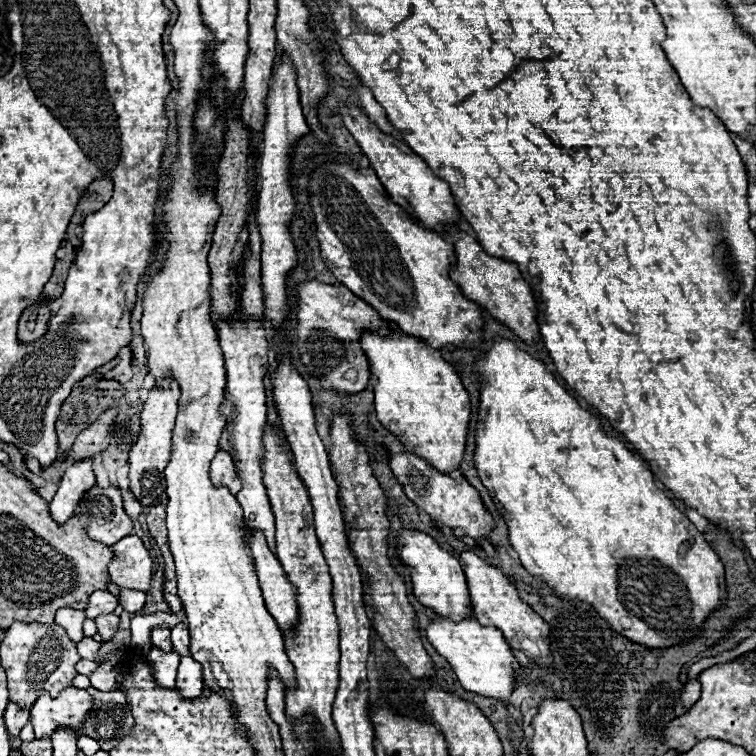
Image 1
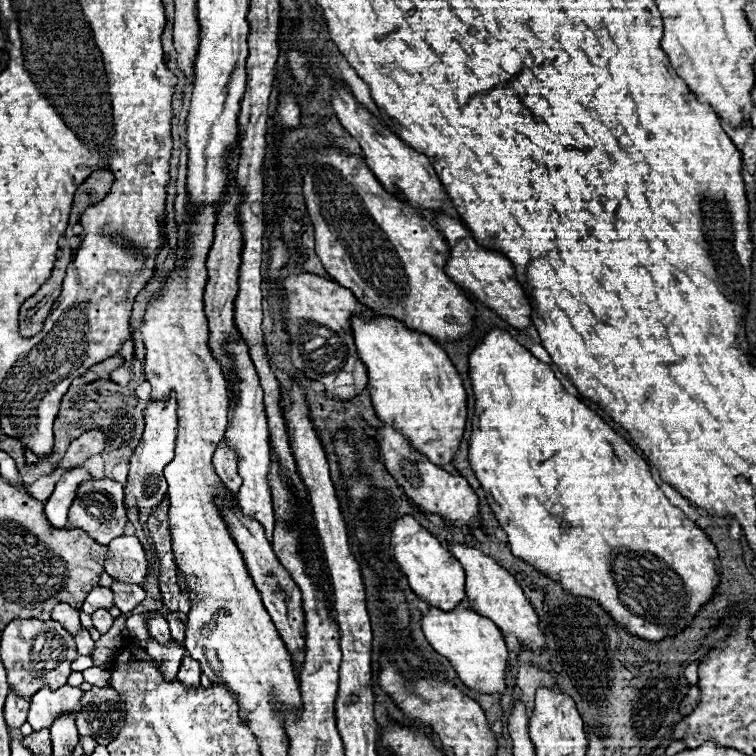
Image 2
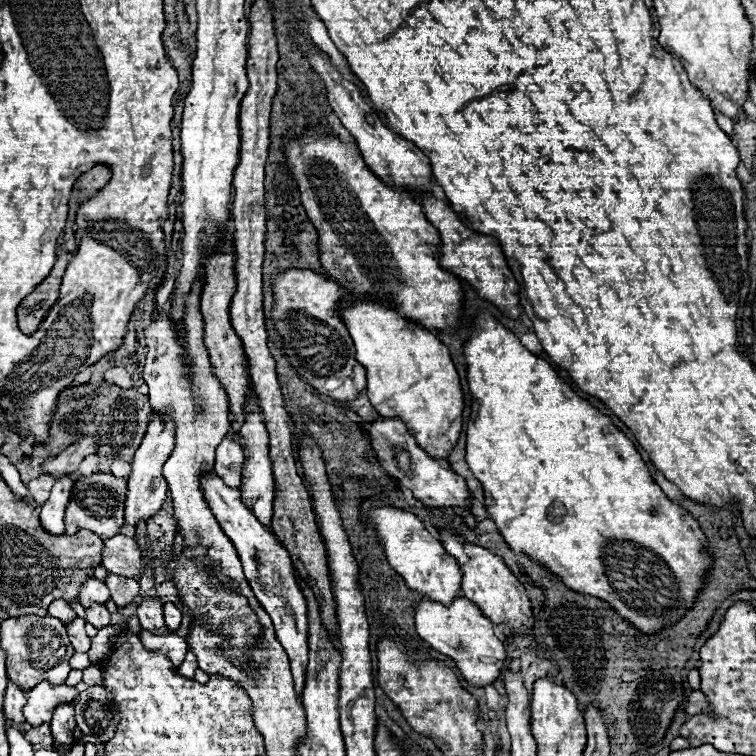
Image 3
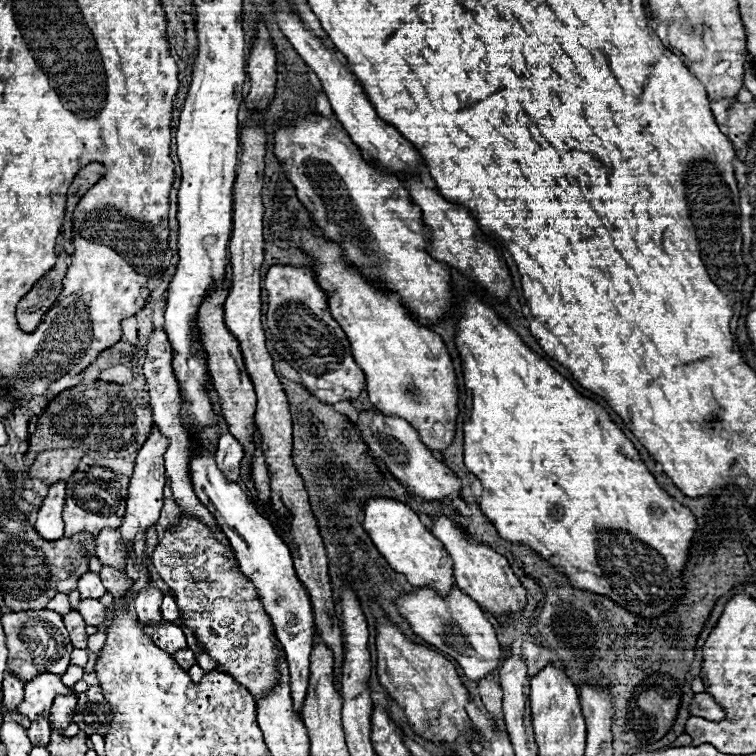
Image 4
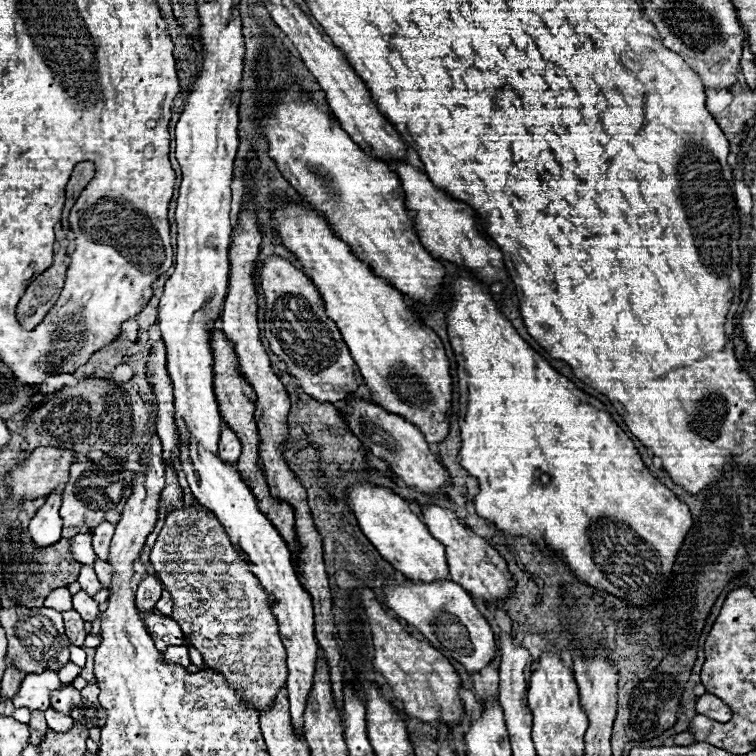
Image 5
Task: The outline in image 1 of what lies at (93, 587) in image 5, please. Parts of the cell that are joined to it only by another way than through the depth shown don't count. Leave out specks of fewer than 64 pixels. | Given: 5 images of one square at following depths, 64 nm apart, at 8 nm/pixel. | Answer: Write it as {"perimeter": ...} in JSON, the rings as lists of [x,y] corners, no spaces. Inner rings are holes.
{"perimeter":[[[96,590],[90,594],[88,598],[88,608],[84,610],[88,618],[96,618],[100,614],[108,614],[114,612],[114,608],[118,606],[118,598],[114,594],[110,594],[108,590]]]}

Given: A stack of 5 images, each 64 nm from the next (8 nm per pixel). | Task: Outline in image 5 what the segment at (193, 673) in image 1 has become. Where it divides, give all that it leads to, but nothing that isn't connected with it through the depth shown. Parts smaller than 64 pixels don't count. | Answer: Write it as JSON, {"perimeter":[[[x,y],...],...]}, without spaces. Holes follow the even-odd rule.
{"perimeter":[[[168,646],[162,652],[162,660],[166,660],[168,664],[180,664],[180,666],[190,666],[190,658],[188,658],[188,648],[182,646]]]}

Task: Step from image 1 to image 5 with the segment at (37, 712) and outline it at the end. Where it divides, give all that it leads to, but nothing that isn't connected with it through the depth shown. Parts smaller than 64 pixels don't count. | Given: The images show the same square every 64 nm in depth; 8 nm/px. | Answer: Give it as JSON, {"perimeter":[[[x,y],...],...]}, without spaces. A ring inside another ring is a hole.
{"perimeter":[[[44,670],[42,674],[26,674],[16,696],[12,698],[12,704],[16,708],[30,708],[34,710],[46,710],[50,706],[50,692],[60,688],[62,682],[54,670]]]}

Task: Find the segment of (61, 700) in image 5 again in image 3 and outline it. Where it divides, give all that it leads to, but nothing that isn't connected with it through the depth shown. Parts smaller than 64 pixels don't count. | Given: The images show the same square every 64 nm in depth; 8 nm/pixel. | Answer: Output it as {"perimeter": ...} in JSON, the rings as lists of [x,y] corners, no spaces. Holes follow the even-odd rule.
{"perimeter":[[[62,702],[56,706],[52,720],[50,720],[50,728],[58,744],[68,746],[74,742],[72,730],[76,728],[76,722],[74,722],[74,704],[72,702]]]}

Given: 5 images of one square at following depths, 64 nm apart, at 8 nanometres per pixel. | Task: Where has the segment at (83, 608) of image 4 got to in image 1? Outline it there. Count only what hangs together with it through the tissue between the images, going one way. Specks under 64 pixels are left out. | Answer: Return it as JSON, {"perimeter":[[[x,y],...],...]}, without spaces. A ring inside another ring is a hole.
{"perimeter":[[[100,614],[100,618],[96,618],[98,634],[102,636],[102,640],[110,640],[114,636],[114,632],[118,630],[118,622],[120,618],[114,614]]]}

